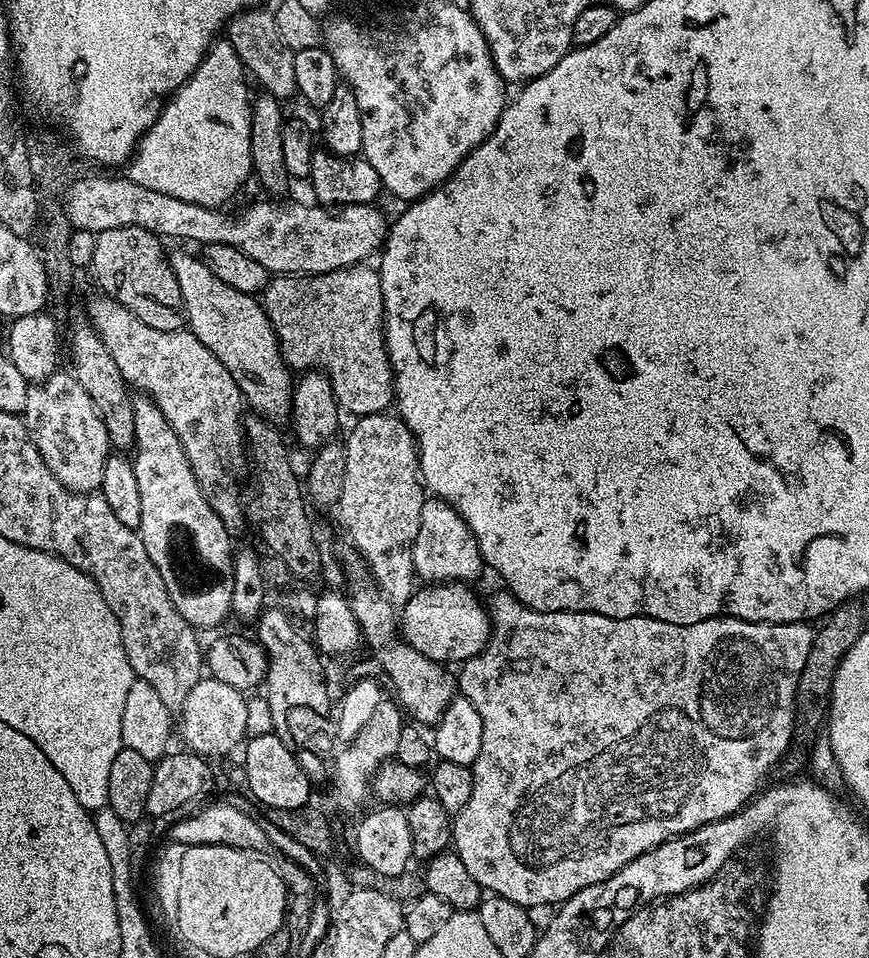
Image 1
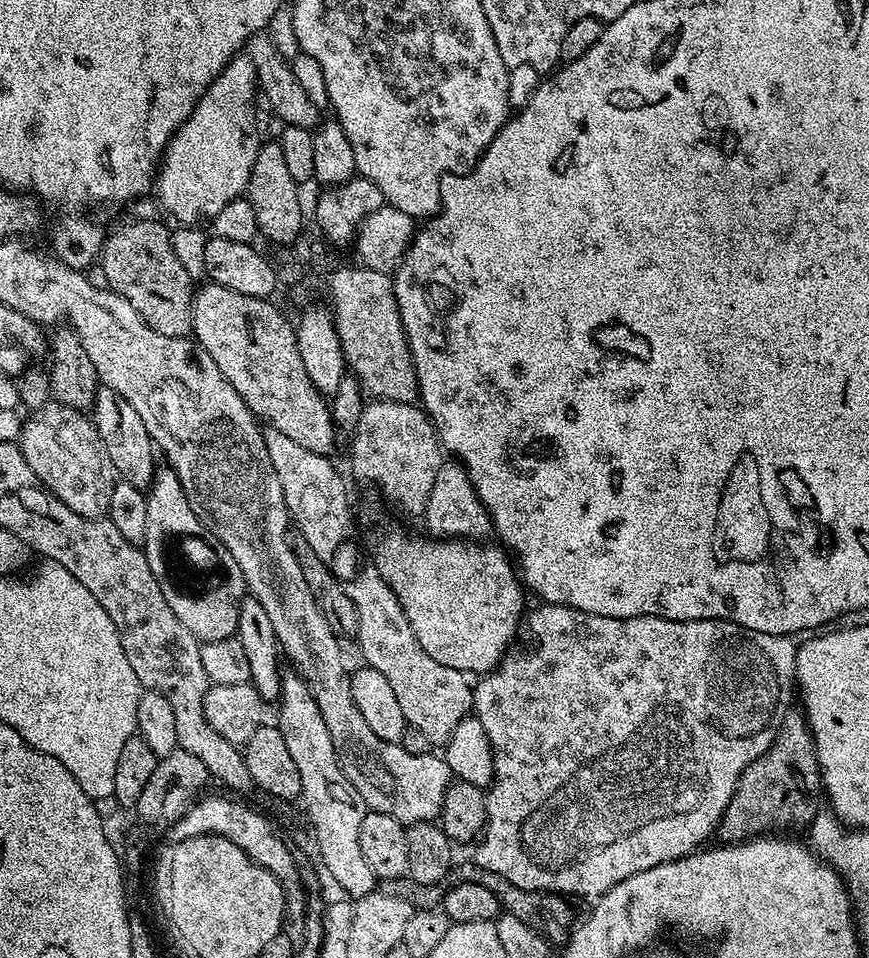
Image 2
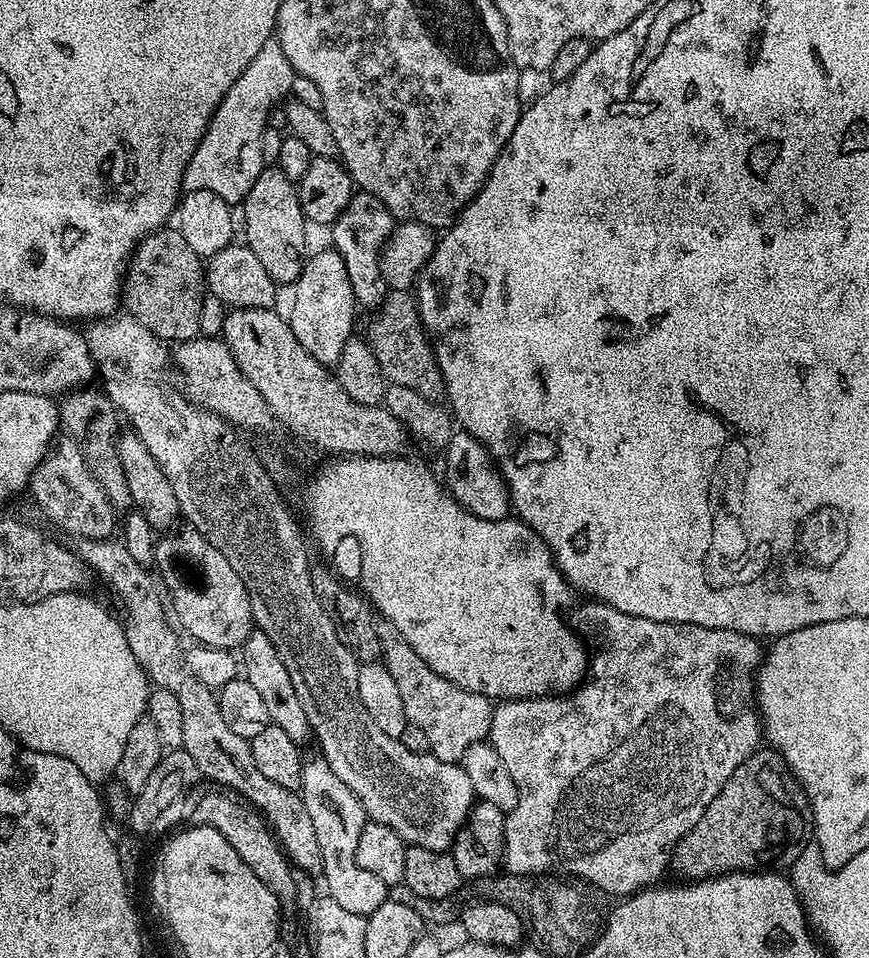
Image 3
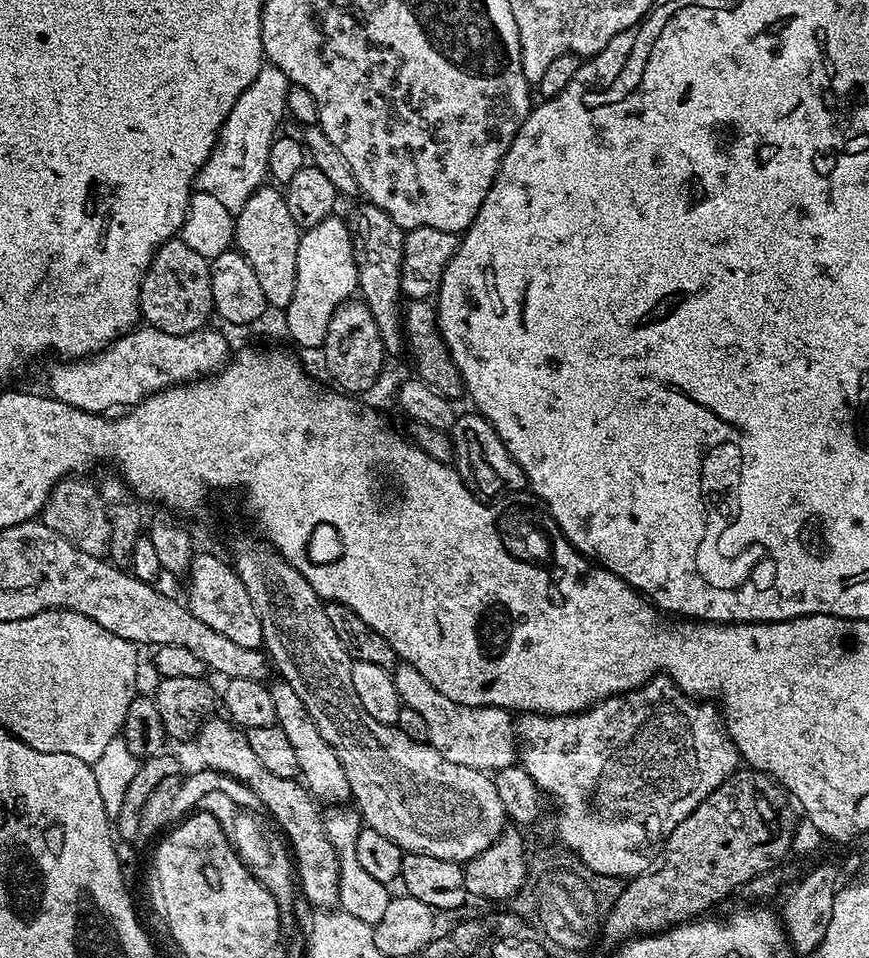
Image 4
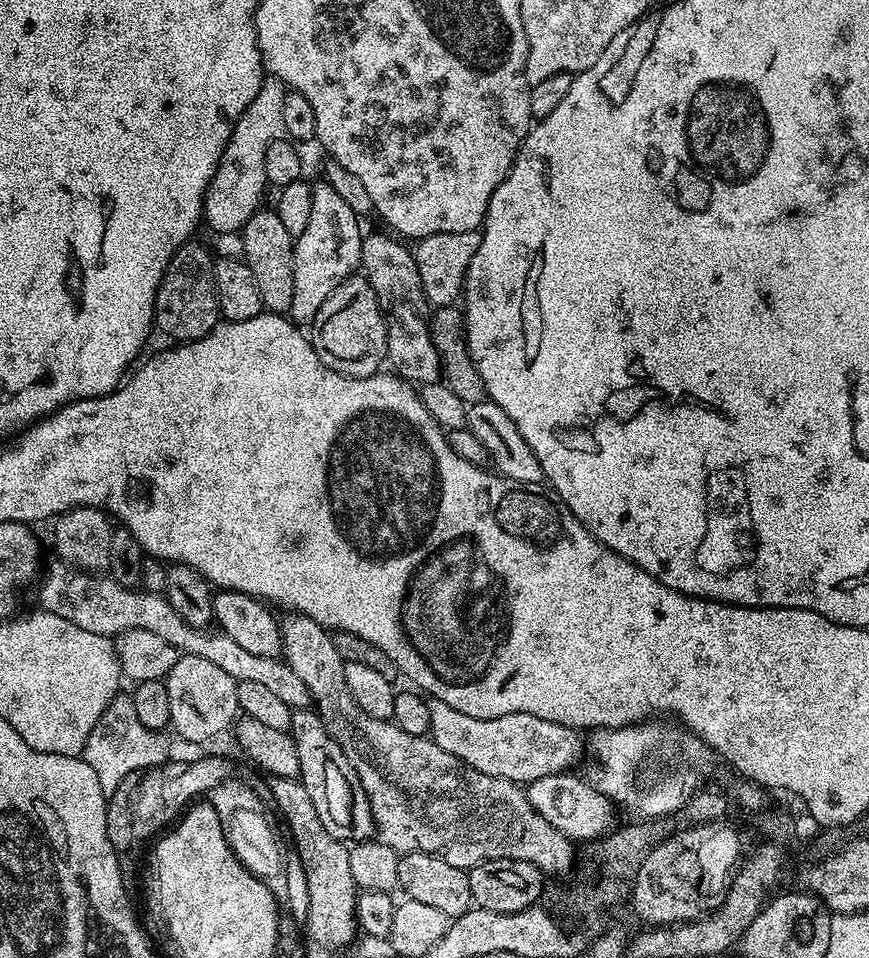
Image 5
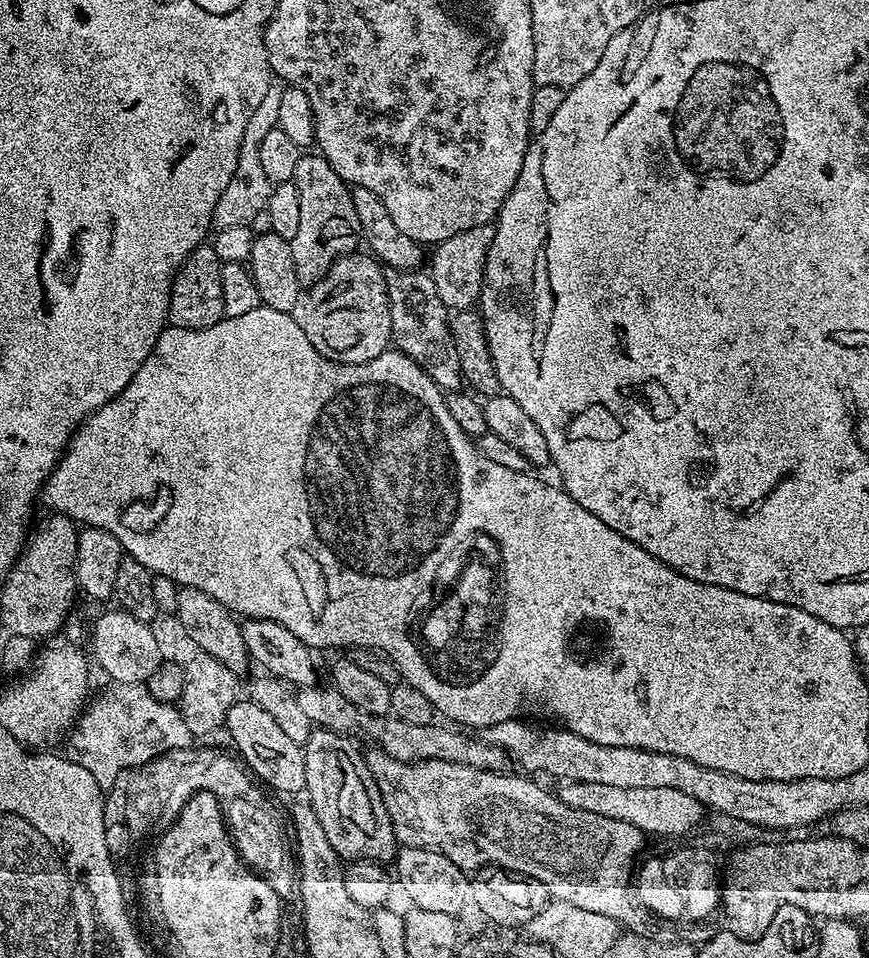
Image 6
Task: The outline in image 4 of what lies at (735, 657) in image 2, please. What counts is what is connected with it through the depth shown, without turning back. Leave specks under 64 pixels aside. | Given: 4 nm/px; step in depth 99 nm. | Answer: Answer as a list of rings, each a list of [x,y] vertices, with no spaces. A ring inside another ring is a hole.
[[[661,675],[653,676],[651,680],[632,692],[607,696],[605,700],[599,700],[584,712],[572,712],[568,716],[545,716],[538,712],[521,715],[516,720],[516,735],[519,767],[524,768],[526,774],[530,774],[530,778],[534,778],[537,788],[545,797],[553,796],[557,806],[560,807],[560,813],[556,816],[557,838],[555,839],[576,854],[590,871],[597,872],[600,876],[631,878],[647,872],[657,863],[660,849],[664,847],[664,839],[672,833],[674,826],[678,826],[678,822],[682,822],[686,814],[693,812],[714,789],[722,786],[726,777],[732,775],[738,768],[736,746],[724,731],[717,709],[711,703],[701,702],[686,695],[673,680]]]

